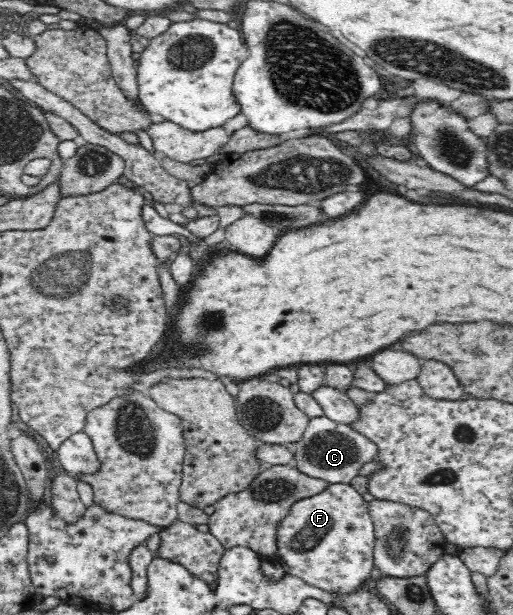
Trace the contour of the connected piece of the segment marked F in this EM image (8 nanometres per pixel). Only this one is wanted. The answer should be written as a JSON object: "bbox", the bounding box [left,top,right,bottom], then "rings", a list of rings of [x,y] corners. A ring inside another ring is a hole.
{"bbox":[274,483,375,596],"rings":[[[334,483],[327,484],[324,491],[312,495],[312,497],[304,497],[298,501],[294,501],[290,505],[290,511],[288,515],[284,515],[278,523],[276,523],[276,537],[274,537],[274,544],[276,544],[276,558],[275,561],[280,562],[286,574],[296,576],[306,584],[312,587],[318,587],[318,589],[323,589],[333,594],[339,594],[340,596],[345,596],[356,592],[360,589],[364,583],[370,582],[370,576],[373,568],[375,567],[373,562],[374,548],[375,548],[375,531],[373,528],[373,521],[371,520],[371,515],[369,514],[369,503],[362,498],[362,494],[356,492],[356,489],[348,483]]]}

